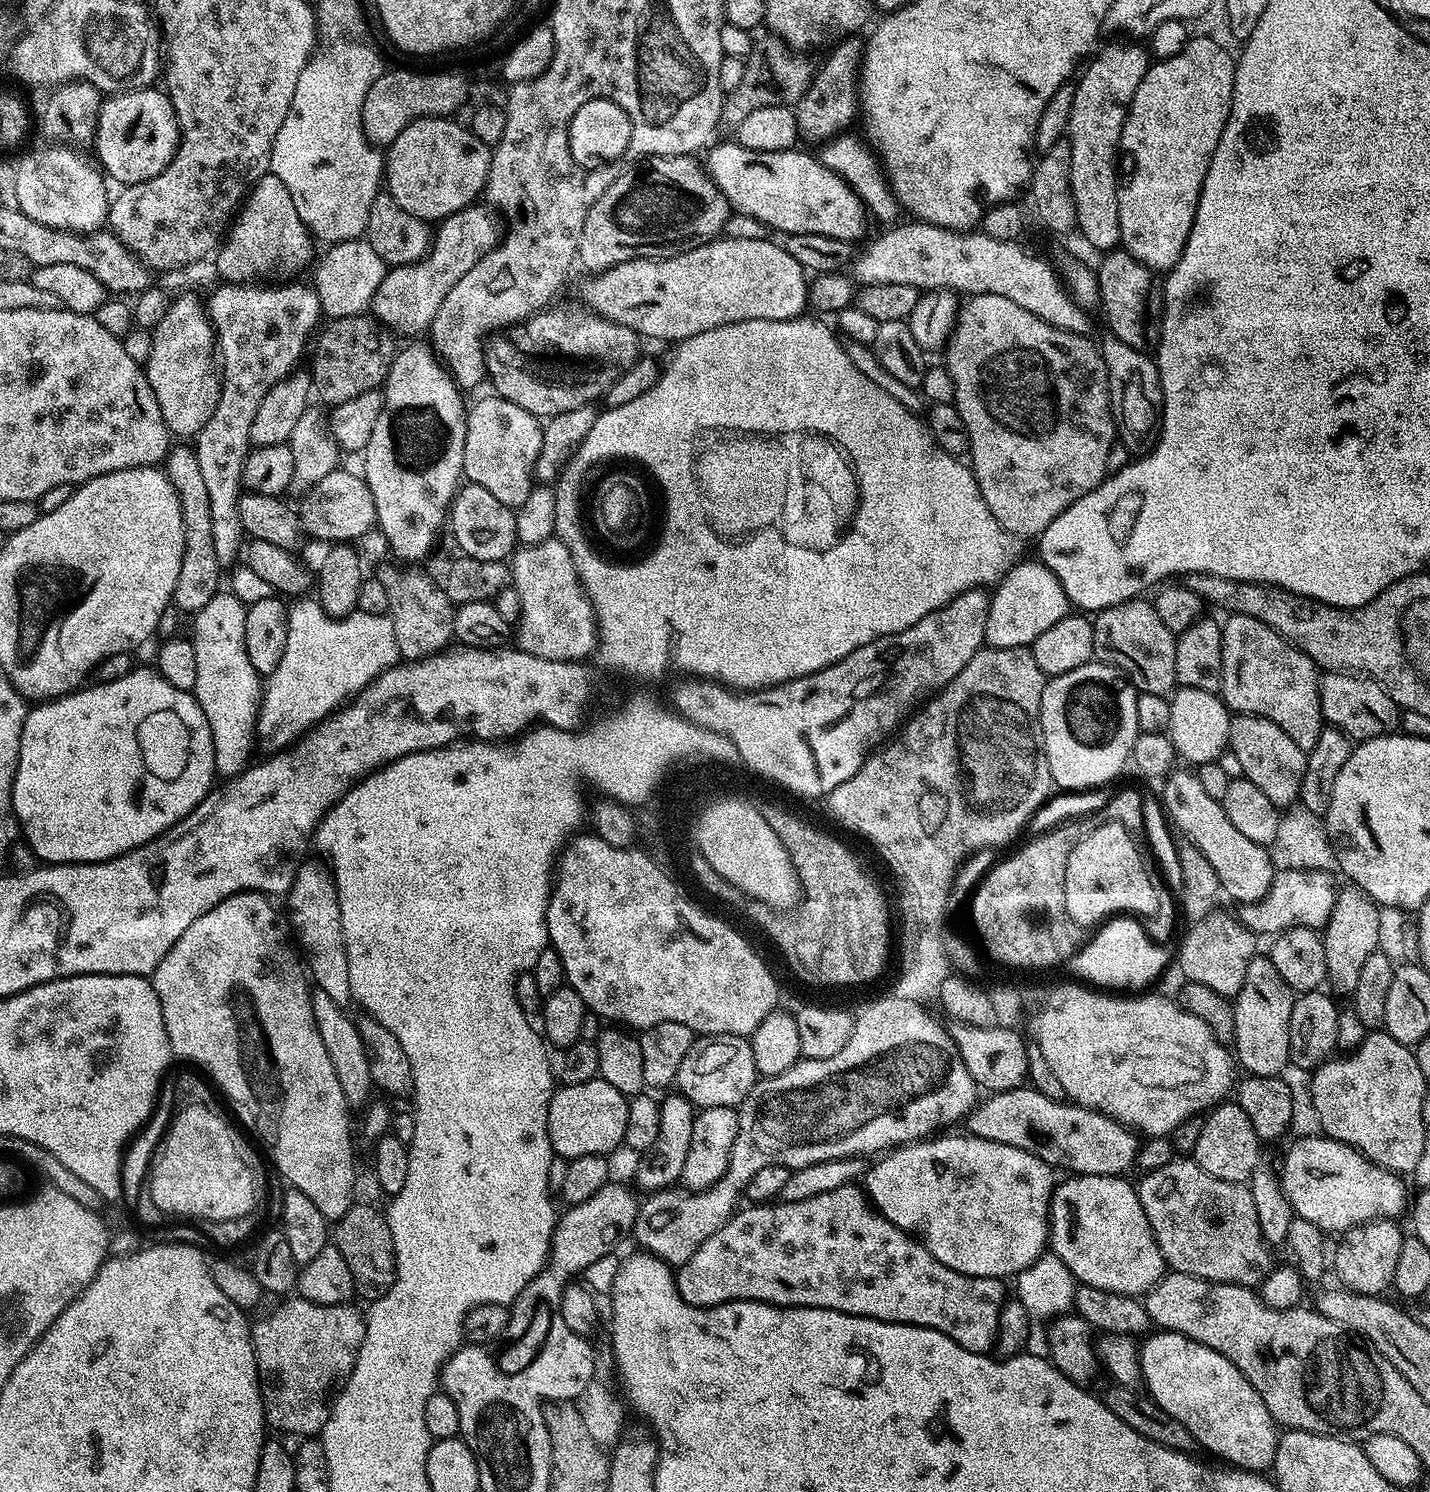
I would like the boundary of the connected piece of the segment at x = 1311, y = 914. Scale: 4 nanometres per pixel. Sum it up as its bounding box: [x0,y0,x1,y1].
[1238,871,1337,938]

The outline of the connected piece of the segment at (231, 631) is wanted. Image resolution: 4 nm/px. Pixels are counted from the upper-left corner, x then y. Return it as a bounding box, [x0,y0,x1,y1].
[190,590,262,778]

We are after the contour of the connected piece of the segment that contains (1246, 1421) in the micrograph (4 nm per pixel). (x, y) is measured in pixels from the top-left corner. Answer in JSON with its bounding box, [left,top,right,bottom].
[1139,1330,1278,1473]

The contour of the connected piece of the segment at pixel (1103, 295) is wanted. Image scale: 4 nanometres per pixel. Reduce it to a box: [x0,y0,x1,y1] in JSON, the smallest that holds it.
[1095,250,1162,353]

